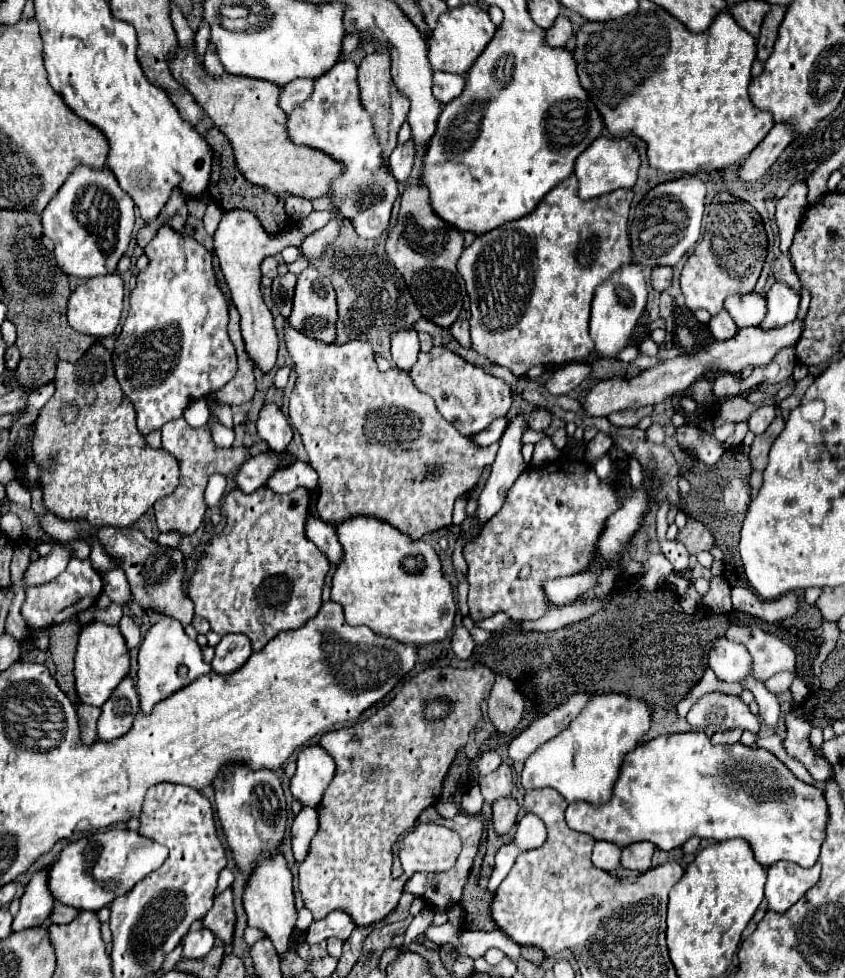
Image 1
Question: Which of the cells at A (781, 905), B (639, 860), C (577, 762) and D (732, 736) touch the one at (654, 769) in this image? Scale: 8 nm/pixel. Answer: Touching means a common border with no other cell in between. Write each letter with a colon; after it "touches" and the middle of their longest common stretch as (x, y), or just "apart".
A: touches (793, 863)
B: touches (641, 841)
C: touches (612, 787)
D: touches (720, 744)

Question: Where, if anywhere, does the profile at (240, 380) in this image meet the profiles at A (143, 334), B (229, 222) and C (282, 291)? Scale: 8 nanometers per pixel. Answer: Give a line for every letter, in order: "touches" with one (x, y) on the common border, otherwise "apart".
A: touches (233, 345)
B: touches (241, 332)
C: apart

